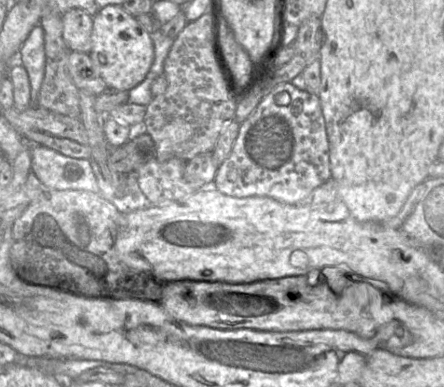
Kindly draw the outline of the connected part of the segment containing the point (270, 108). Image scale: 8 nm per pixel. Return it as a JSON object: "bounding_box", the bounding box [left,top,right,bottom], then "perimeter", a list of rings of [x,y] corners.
{"bounding_box":[212,82,330,204],"perimeter":[[[287,82],[273,88],[240,124],[232,150],[218,167],[212,184],[214,189],[232,197],[263,196],[285,204],[298,204],[330,178],[329,141],[320,99]]]}

